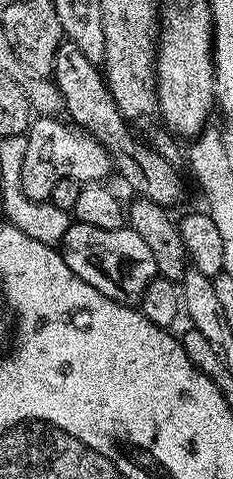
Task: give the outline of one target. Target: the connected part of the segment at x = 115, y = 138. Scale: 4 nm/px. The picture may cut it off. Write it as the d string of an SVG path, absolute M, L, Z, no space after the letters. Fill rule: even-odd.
M62 40L59 51L55 51L53 76L51 80L59 87L63 95L64 112L69 113L68 120L78 130L90 133L94 139L109 152L109 160L115 173L118 173L134 190L136 196L151 199L166 207L174 207L185 197L185 181L181 173L161 153L147 149L133 138L130 124L122 117L115 99L109 94L102 72L98 66L71 40Z

